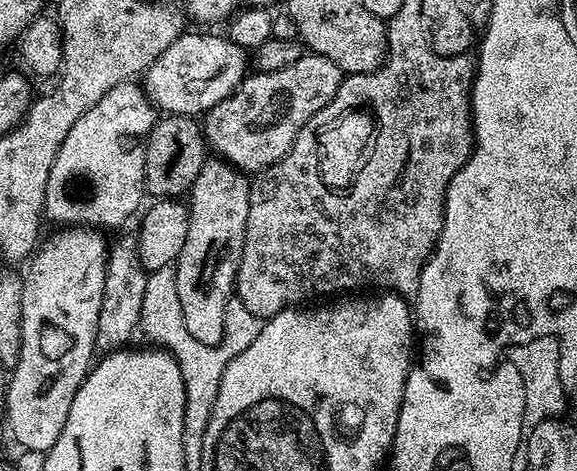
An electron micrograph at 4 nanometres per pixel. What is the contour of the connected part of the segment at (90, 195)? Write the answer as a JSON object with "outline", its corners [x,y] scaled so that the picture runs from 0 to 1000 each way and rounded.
{"outline":[[[224,170],[196,185],[196,193],[182,193],[182,202],[175,202],[175,210],[168,210],[168,219],[161,219],[133,261],[127,261],[120,287],[113,287],[113,304],[106,304],[99,321],[99,338],[92,338],[85,389],[78,389],[75,448],[80,467],[97,469],[94,476],[102,482],[170,482],[187,490],[217,476],[234,450],[239,454],[251,420],[251,321],[237,310],[253,293],[270,255],[272,234],[255,208],[255,191],[246,178]]]}

